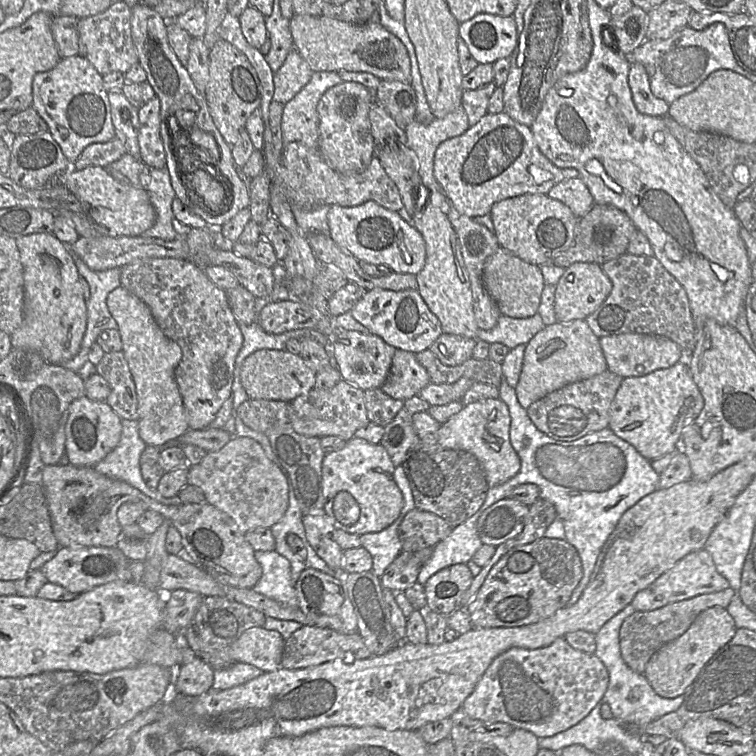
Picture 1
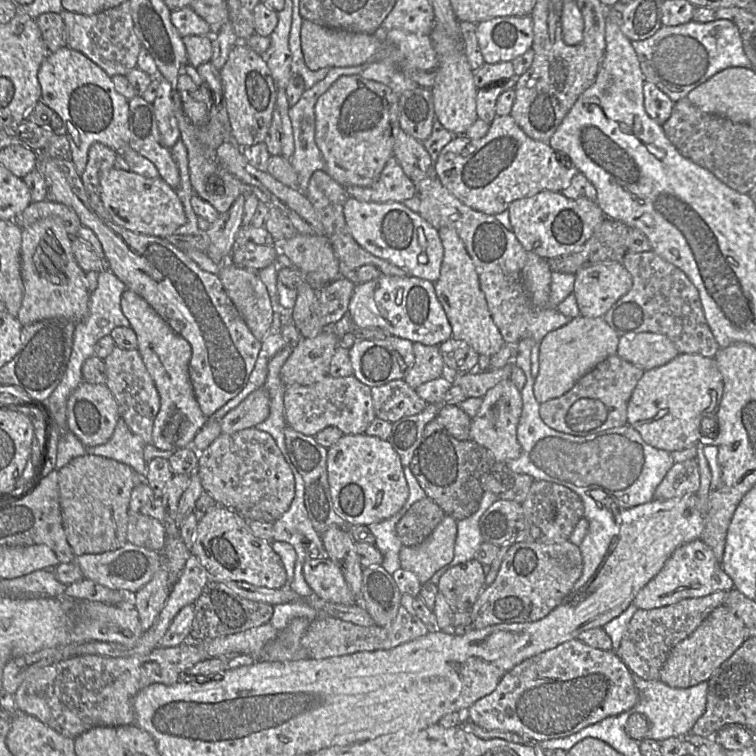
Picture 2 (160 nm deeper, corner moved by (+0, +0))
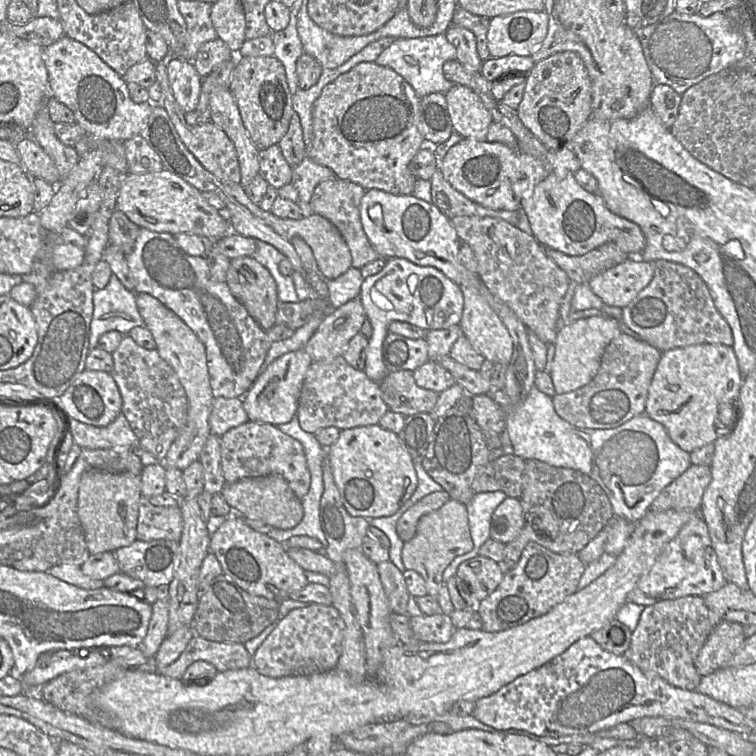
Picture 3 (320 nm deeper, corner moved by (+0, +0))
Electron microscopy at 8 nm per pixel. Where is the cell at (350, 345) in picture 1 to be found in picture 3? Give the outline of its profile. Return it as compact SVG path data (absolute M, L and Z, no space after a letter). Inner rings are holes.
M390 332L383 342L382 353L388 373L399 370L413 372L429 360L424 338L410 339Z

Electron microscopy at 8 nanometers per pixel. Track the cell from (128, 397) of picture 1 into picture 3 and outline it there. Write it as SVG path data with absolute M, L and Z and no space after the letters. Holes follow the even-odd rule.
M128 334L124 335L119 346L112 353L113 368L110 372L115 380L122 398L121 413L129 422L139 439L142 449L150 452L160 461L164 461L172 442L186 423L188 400L185 390L172 367L163 360L156 349L139 346Z

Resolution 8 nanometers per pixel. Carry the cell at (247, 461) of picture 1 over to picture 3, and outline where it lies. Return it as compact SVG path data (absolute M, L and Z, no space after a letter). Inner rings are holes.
M247 421L225 432L220 438L221 468L225 483L243 478L279 474L285 478L295 495L302 499L308 492L311 474L302 444L282 432L277 426Z

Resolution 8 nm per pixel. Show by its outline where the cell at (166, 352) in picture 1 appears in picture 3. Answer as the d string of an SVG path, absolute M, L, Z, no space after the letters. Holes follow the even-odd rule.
M138 293L135 299L144 325L154 337L156 350L172 367L187 396L186 423L172 442L164 461L161 461L164 467L175 467L183 471L191 463L199 460L202 448L210 435L209 416L214 396L210 385L205 346L191 328L157 298L148 293Z

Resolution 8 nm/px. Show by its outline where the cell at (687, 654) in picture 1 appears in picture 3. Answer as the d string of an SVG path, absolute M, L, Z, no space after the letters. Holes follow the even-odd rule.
M721 620L714 627L695 659L698 674L705 677L724 668L745 639L742 625Z

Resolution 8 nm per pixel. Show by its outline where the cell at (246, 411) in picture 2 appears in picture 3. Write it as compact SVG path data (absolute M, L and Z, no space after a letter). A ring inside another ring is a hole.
M300 349L283 354L262 370L243 398L243 408L249 421L275 426L291 421L296 415L303 381L312 363L309 354Z

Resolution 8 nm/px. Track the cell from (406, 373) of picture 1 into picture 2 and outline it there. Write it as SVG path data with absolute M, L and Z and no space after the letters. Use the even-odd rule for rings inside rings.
M413 343L415 362L403 378L413 389L421 384L447 375L439 346Z

